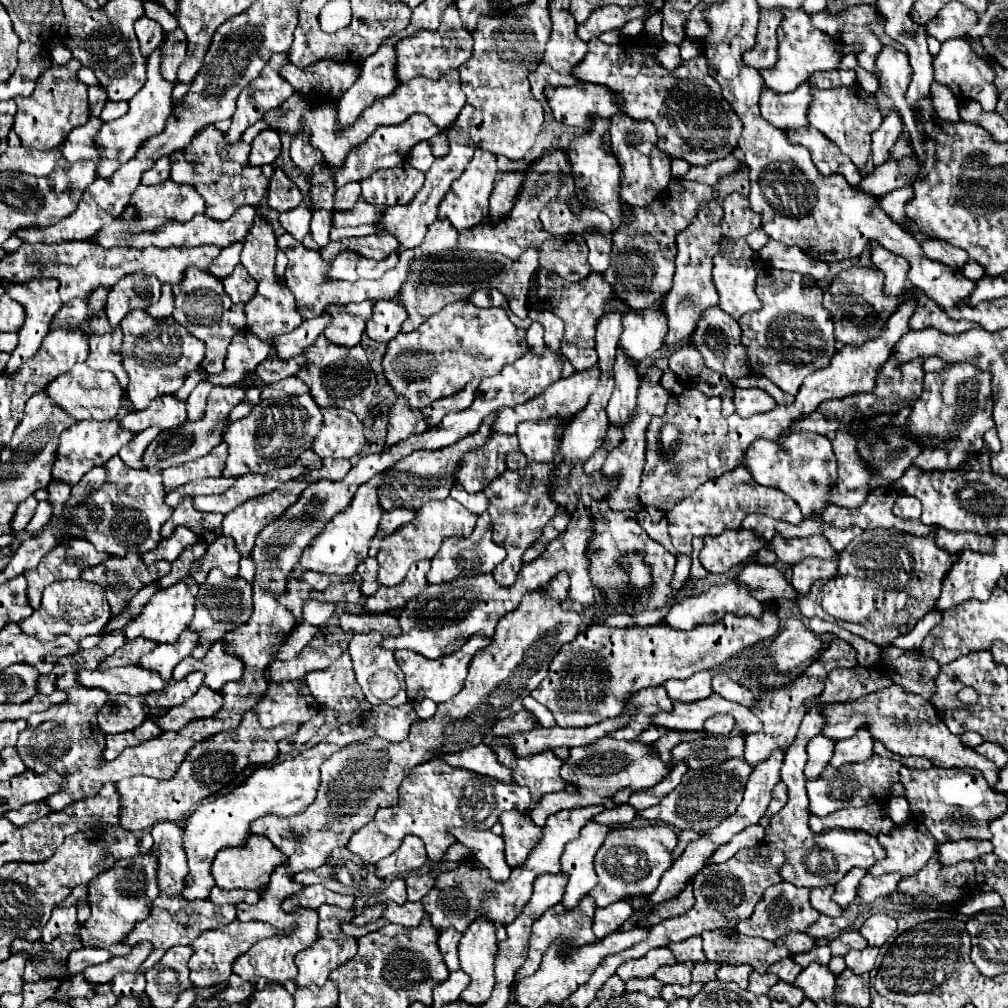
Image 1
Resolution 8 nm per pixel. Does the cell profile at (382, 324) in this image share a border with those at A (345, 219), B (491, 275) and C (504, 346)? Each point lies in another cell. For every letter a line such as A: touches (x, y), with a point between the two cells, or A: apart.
A: apart
B: touches (406, 313)
C: touches (392, 337)

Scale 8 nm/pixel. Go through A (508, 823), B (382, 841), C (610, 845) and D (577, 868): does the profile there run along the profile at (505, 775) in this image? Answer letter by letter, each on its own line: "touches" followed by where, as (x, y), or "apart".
A: apart
B: touches (477, 772)
C: apart
D: apart

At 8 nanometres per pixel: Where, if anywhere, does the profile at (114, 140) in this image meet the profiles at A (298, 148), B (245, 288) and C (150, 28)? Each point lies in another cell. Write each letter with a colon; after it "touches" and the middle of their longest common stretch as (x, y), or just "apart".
A: apart
B: apart
C: touches (154, 49)

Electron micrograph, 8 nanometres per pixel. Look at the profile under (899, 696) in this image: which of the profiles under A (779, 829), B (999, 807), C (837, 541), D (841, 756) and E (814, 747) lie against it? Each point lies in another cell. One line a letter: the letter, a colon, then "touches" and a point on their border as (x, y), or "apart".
A: touches (820, 716)
B: touches (969, 767)
C: apart
D: touches (856, 732)
E: touches (827, 737)

